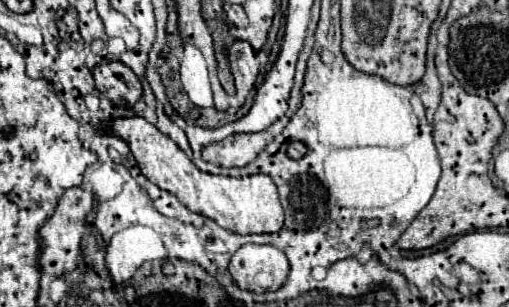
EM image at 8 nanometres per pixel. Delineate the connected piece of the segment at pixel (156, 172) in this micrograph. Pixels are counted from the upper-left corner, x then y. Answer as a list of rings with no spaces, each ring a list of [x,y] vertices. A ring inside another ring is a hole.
[[[141,116],[111,118],[105,122],[105,132],[125,140],[141,172],[161,190],[177,196],[177,200],[191,212],[203,214],[215,220],[221,228],[235,234],[273,234],[283,228],[283,206],[279,202],[277,186],[269,176],[255,174],[245,178],[229,178],[205,174],[185,156],[185,152],[169,136],[161,134]]]

